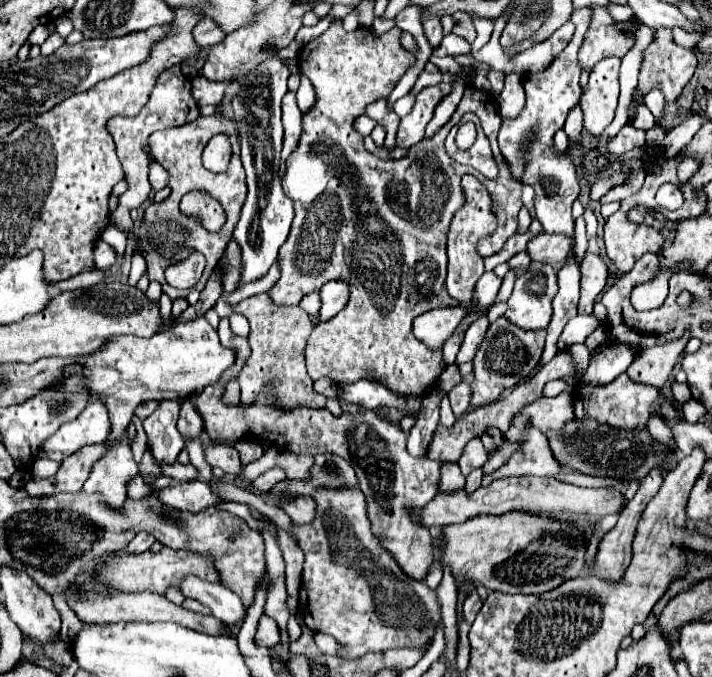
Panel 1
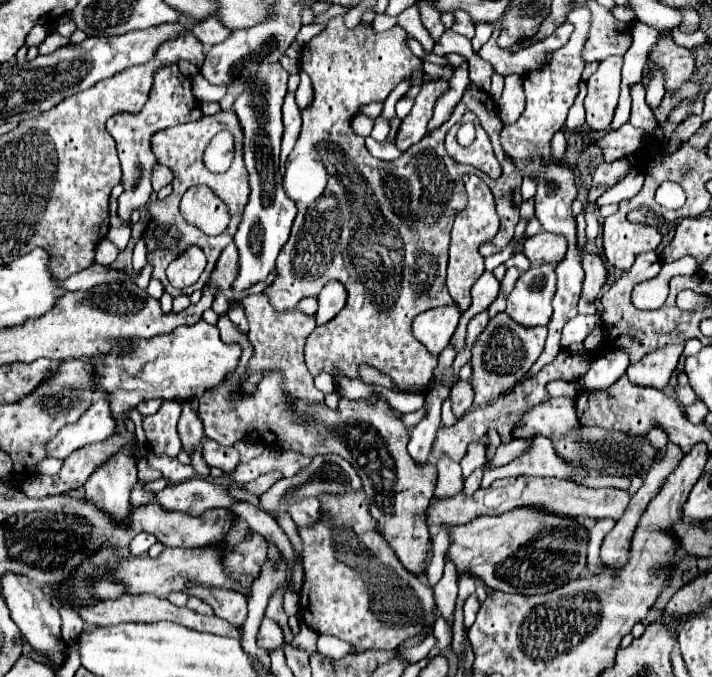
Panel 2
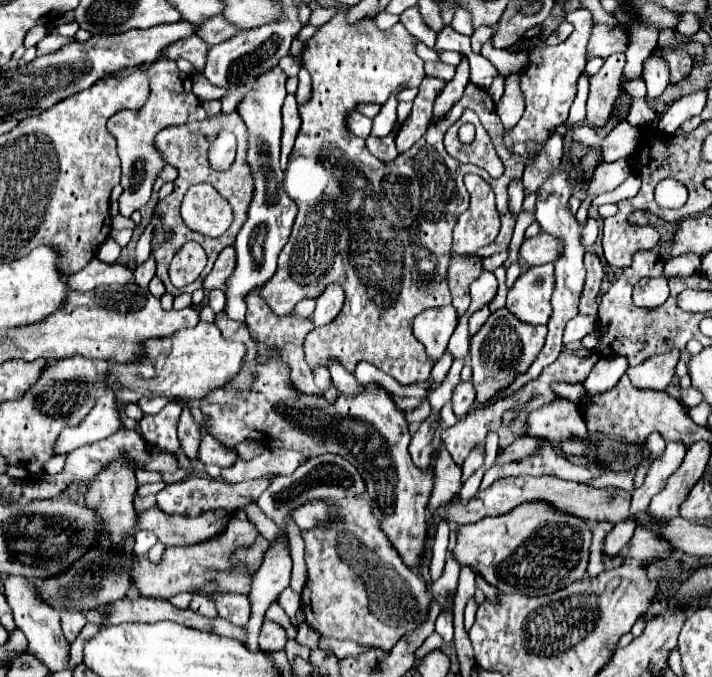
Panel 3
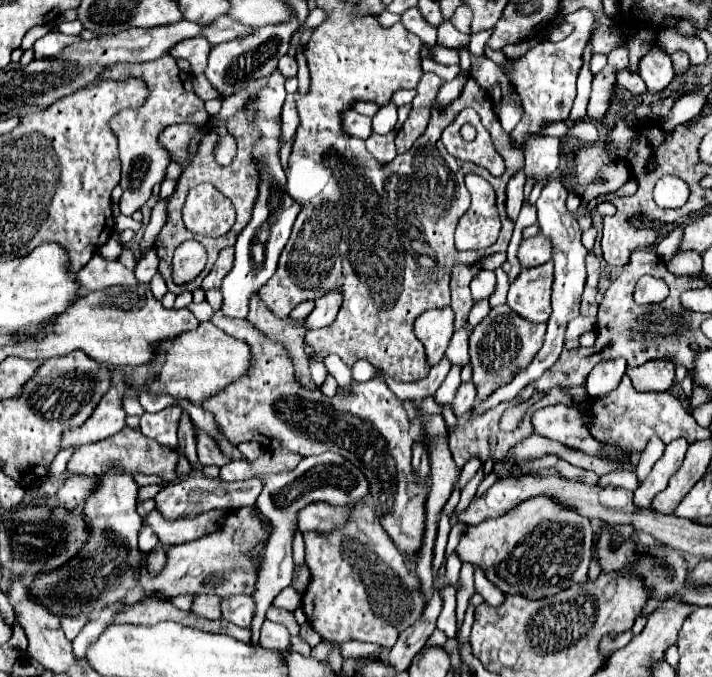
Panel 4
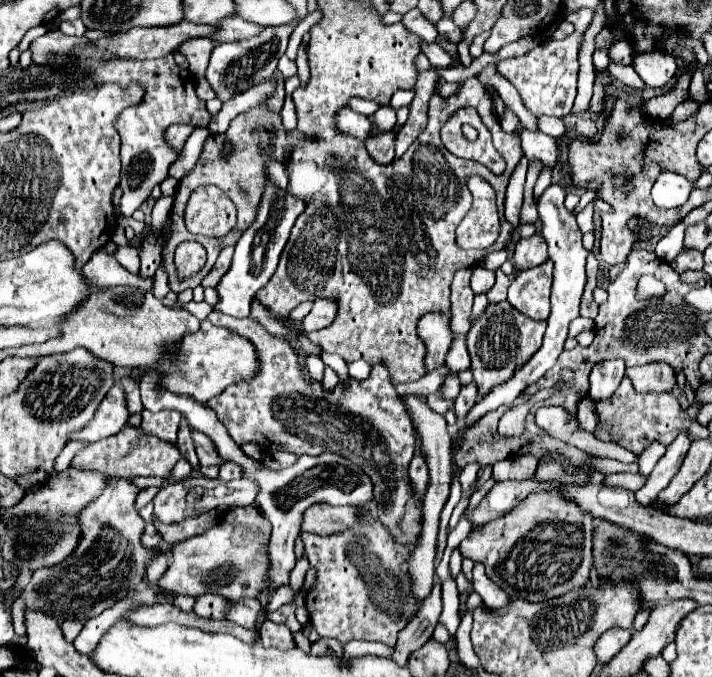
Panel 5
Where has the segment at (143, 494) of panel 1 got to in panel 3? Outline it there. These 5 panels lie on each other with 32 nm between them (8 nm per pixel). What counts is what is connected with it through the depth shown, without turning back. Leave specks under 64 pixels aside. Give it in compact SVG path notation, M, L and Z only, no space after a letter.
M136 492L134 496L134 508L137 512L144 512L154 505L156 505L156 498L154 495L141 496Z

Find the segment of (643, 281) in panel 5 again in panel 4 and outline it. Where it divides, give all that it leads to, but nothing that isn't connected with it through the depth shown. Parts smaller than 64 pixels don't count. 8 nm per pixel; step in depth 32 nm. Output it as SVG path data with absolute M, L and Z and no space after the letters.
M642 276L634 290L634 300L638 304L658 304L668 296L668 286L664 280L658 280L654 276Z

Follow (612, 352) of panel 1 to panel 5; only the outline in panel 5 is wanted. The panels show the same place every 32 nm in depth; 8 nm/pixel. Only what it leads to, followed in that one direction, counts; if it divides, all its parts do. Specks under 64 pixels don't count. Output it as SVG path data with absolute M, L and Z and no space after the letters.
M608 360L600 362L590 372L590 396L594 400L608 400L624 378L624 362Z

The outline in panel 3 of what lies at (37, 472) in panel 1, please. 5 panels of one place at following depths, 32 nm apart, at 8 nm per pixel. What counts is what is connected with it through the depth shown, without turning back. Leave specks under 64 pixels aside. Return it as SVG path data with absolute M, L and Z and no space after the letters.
M58 454L54 456L54 460L48 460L48 466L44 466L44 470L48 474L58 474L64 470L64 464L66 464L66 454Z

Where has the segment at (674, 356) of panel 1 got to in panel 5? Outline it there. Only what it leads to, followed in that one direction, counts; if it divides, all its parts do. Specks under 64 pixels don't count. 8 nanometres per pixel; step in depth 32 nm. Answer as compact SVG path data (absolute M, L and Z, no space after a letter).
M664 362L626 368L626 376L632 380L636 392L664 394L664 392L672 392L676 386L676 374Z

